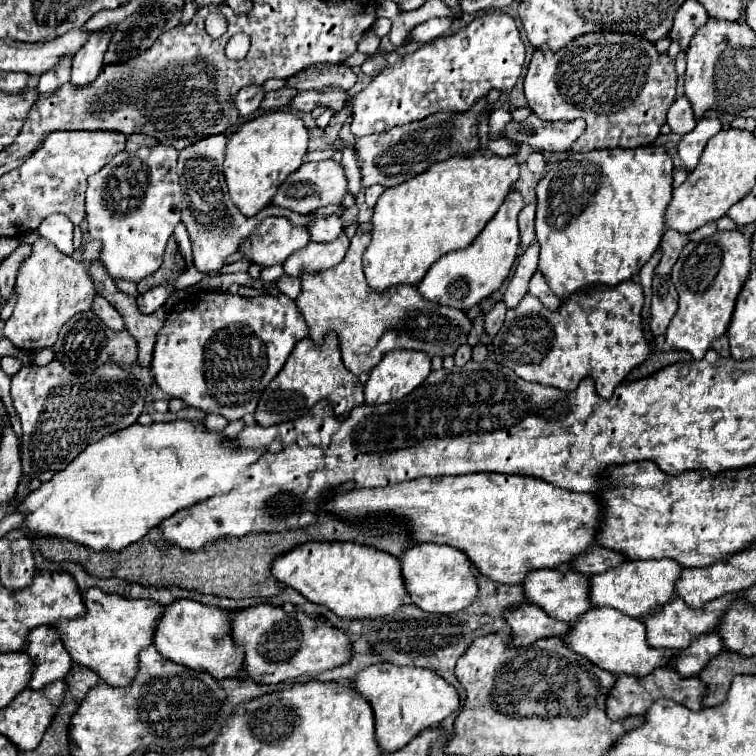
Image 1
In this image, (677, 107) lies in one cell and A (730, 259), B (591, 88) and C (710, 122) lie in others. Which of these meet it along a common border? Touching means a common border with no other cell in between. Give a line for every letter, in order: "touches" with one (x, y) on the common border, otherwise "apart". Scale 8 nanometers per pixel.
A: apart
B: touches (667, 110)
C: touches (691, 129)

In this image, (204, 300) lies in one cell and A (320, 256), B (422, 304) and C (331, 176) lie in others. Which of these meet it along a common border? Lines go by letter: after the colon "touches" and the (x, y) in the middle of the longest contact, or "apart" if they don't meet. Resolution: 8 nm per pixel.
A: apart
B: touches (303, 317)
C: apart

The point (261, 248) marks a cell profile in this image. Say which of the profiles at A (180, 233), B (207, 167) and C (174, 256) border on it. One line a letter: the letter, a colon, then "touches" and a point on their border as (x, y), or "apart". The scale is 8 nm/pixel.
A: apart
B: touches (272, 216)
C: apart

